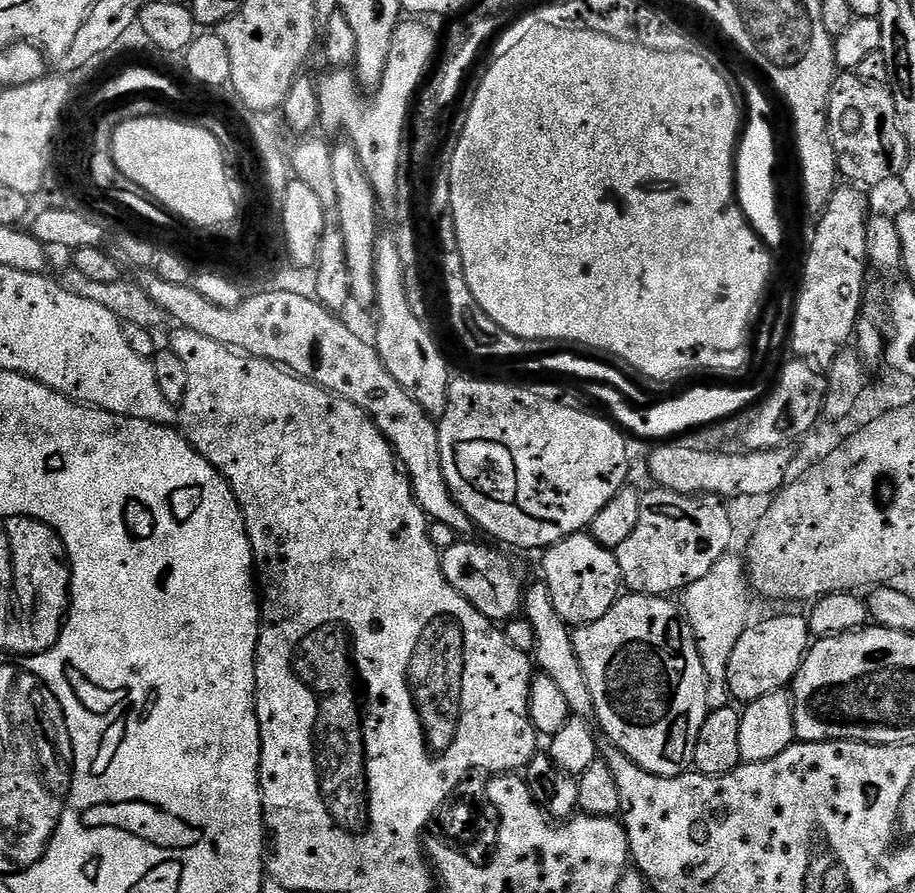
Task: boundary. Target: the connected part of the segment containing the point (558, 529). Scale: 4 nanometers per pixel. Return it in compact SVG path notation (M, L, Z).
M482 378L486 380L456 380L453 379L448 385L448 405L444 407L444 415L439 417L438 427L440 429L440 449L442 450L442 474L446 474L446 486L450 486L450 494L454 498L454 502L458 502L458 506L462 506L462 510L470 519L477 529L481 528L488 536L493 536L501 545L509 544L512 548L540 548L539 550L547 550L560 540L564 540L567 536L575 536L583 533L594 522L594 514L598 514L598 510L602 510L602 506L606 506L606 502L610 502L610 498L614 498L614 494L618 494L620 488L625 487L629 483L628 480L628 460L630 461L630 444L626 439L625 433L611 419L603 420L600 416L595 416L592 412L583 412L580 408L571 408L568 404L559 404L556 400L547 400L544 396L539 396L536 392L531 392L528 388L519 388L516 384L495 384L494 381L488 380L492 378Z

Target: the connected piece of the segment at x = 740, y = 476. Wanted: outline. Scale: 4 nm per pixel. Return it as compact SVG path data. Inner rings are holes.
M668 445L646 457L648 472L657 481L659 487L677 492L683 496L700 498L723 498L733 500L739 496L775 496L789 479L788 467L792 456L787 447L771 448L761 452L728 453L728 450L703 452L690 450L689 447L677 448ZM724 496L724 497L720 497Z

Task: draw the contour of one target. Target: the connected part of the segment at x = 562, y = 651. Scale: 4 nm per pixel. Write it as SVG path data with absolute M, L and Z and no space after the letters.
M537 582L527 585L522 616L530 622L530 626L534 626L535 667L558 685L560 692L566 697L566 706L572 716L591 717L594 713L594 698L590 694L586 674L582 674L582 662L578 662L578 654L574 650L573 629L564 621L562 614L554 610L554 602L550 598L547 584Z

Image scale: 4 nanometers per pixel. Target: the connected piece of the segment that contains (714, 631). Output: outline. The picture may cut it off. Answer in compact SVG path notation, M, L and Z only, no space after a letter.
M729 554L718 558L706 578L698 578L698 582L694 582L682 593L682 611L688 625L692 627L698 654L702 658L702 666L708 679L706 706L709 712L722 710L730 704L726 670L730 670L730 654L734 654L738 638L742 638L750 623L748 592L750 593L750 581L745 561L741 557L739 560L735 554Z

